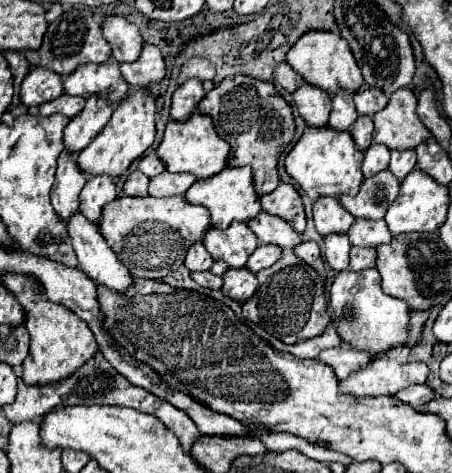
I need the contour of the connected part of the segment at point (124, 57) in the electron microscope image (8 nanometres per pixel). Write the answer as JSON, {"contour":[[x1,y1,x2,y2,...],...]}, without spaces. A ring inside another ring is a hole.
{"contour":[[108,16,102,24,104,38,112,46,112,56,116,62,134,62,142,52,142,36,140,30,124,20,122,16]]}

